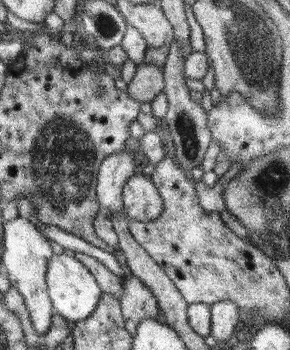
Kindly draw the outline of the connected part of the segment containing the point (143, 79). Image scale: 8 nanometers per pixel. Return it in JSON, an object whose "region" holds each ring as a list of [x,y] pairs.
{"region":[[[143,62],[136,68],[136,73],[128,85],[129,96],[138,103],[151,102],[164,87],[162,67]]]}

